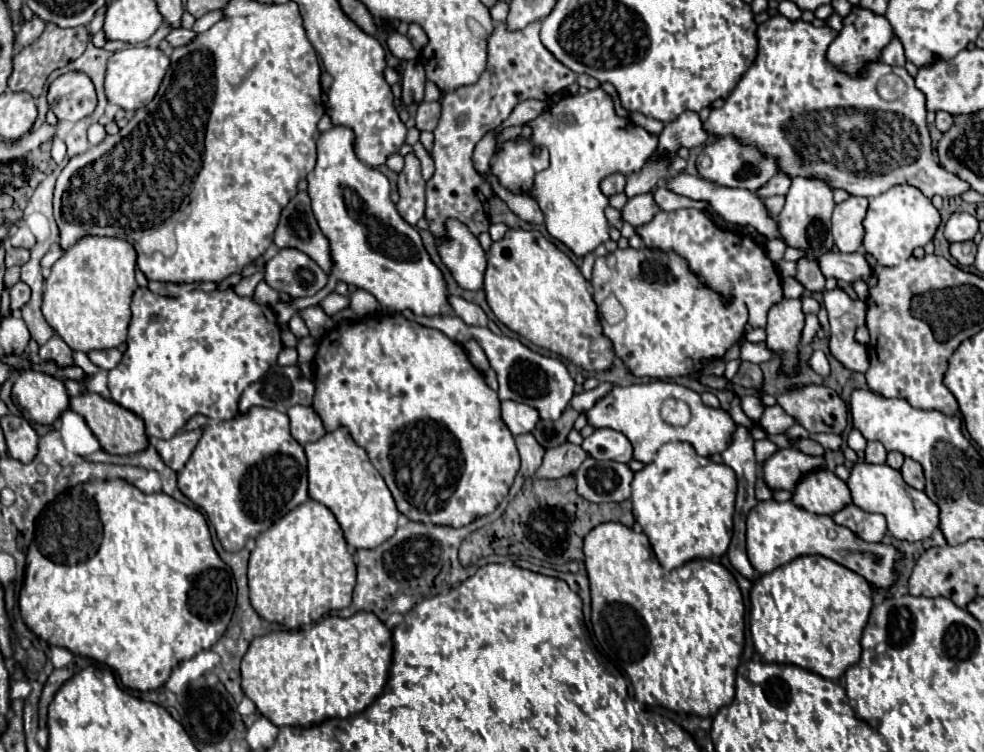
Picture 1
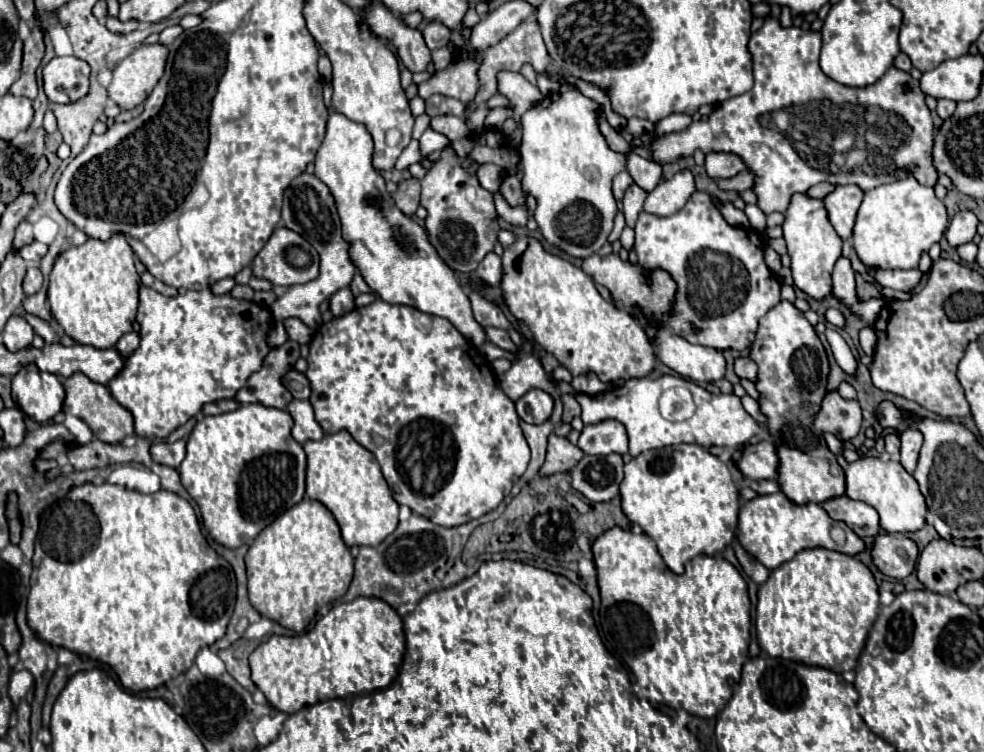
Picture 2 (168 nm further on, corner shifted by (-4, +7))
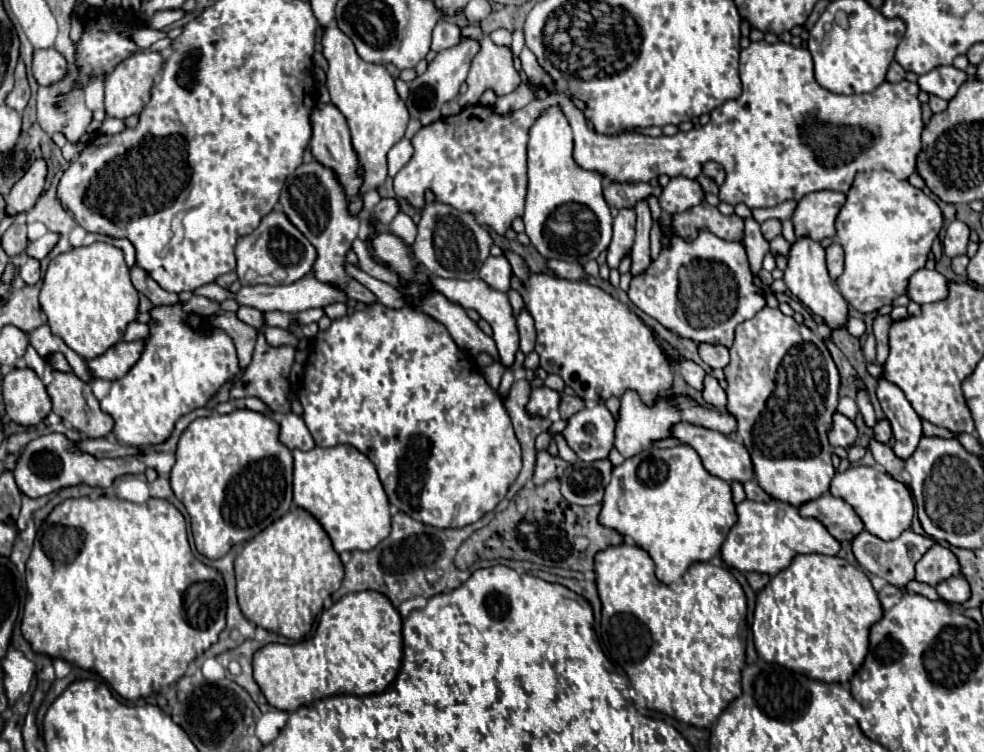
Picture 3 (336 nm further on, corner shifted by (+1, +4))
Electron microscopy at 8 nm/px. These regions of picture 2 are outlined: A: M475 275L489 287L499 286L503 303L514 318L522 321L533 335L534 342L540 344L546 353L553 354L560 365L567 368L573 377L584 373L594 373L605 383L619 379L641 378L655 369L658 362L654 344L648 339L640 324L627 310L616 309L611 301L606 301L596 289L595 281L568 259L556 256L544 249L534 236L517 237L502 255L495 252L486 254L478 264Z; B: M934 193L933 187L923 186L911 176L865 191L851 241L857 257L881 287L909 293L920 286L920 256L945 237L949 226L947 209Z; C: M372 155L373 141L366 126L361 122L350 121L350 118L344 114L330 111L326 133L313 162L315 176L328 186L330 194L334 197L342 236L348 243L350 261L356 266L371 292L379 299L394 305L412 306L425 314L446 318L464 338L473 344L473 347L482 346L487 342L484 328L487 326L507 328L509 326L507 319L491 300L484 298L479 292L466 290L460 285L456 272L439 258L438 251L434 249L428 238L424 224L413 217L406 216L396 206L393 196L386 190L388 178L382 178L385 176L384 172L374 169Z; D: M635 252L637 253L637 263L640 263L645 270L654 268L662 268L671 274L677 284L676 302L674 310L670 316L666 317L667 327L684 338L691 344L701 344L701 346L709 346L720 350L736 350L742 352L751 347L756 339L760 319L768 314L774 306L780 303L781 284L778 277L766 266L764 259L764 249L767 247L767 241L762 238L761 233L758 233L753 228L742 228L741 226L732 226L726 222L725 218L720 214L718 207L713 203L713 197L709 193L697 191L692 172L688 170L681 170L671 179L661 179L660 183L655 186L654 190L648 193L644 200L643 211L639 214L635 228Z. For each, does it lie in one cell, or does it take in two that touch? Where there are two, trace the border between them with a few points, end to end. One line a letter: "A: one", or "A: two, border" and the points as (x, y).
A: two, border (501, 255), (501, 278), (499, 285)
B: two, border (868, 267), (893, 268), (917, 268)
C: two, border (468, 290), (466, 295), (469, 299), (473, 318), (483, 328)
D: two, border (696, 191), (687, 198), (681, 207), (669, 215), (659, 217), (643, 211)

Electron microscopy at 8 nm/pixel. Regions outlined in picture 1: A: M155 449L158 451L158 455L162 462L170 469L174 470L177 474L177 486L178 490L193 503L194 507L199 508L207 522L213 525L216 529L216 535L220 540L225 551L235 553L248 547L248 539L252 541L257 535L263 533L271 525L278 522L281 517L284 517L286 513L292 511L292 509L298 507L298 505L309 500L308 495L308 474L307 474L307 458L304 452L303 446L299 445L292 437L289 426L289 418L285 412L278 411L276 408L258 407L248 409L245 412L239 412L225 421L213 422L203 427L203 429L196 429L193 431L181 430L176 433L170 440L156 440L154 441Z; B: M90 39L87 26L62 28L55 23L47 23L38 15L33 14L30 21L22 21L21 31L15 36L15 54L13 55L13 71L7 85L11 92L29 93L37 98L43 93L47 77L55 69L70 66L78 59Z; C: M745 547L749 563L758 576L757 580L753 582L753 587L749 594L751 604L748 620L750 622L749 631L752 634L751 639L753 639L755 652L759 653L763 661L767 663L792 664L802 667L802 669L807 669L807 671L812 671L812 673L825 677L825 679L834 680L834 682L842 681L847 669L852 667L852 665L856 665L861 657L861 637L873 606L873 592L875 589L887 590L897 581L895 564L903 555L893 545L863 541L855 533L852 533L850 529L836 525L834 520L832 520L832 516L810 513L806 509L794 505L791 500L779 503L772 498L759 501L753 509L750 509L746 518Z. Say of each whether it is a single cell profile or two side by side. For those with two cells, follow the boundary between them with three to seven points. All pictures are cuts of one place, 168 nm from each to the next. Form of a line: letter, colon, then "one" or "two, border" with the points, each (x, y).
A: two, border (203, 429), (189, 457), (178, 473)
B: two, border (47, 23), (33, 41), (16, 49)
C: two, border (758, 577), (798, 556), (821, 554), (854, 570), (874, 589)

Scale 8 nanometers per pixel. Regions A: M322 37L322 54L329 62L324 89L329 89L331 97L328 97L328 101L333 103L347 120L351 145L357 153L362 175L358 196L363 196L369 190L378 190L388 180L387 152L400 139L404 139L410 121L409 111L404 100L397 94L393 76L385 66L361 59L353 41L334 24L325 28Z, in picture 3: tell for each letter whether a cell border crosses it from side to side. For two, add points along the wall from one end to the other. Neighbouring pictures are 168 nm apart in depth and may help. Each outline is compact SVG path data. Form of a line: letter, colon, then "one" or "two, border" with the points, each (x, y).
A: one

